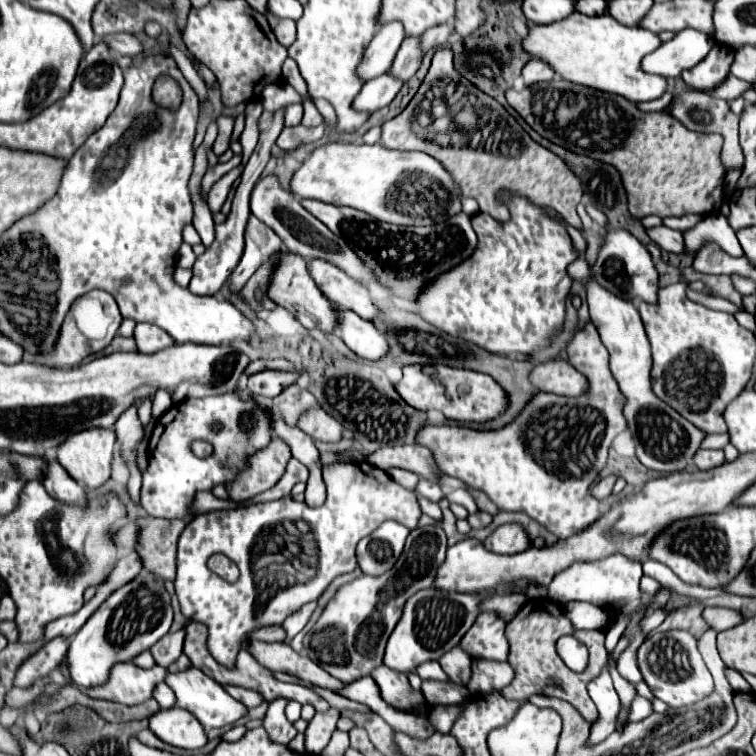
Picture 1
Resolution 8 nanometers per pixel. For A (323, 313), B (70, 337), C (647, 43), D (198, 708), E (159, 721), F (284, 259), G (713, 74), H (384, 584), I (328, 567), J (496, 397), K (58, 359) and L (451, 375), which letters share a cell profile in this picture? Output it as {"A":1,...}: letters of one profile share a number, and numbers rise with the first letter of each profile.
{"A":1,"B":2,"C":3,"D":4,"E":5,"F":1,"G":6,"H":7,"I":8,"J":9,"K":2,"L":9}

